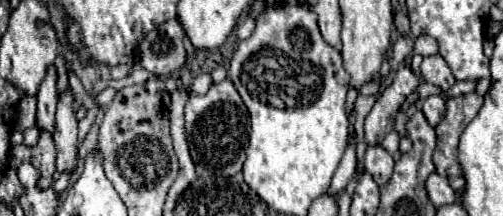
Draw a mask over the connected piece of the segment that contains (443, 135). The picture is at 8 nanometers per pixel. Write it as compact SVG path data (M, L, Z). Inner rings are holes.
M467 93L447 101L447 111L443 121L435 127L437 131L437 149L433 153L433 163L439 175L461 175L457 161L457 143L465 125L477 115L483 105L483 97L477 93Z

